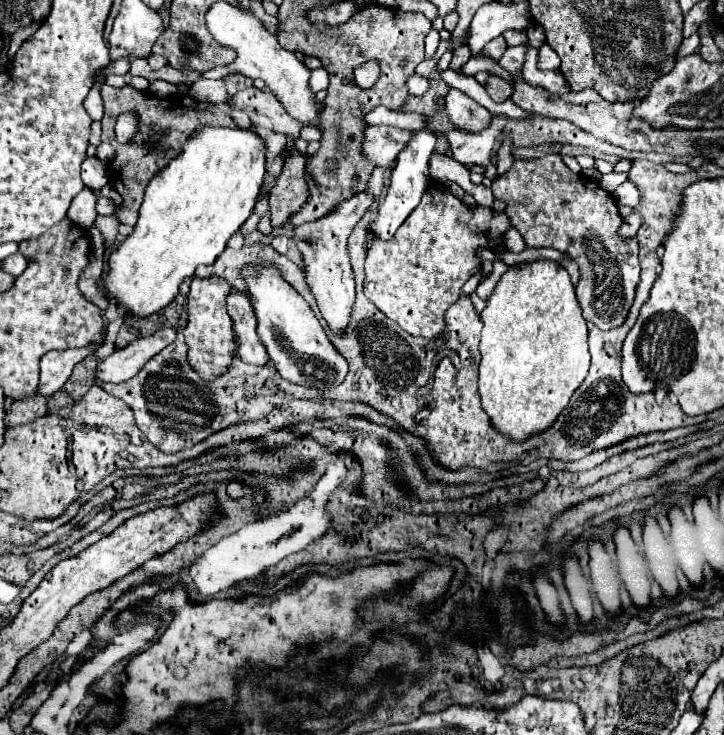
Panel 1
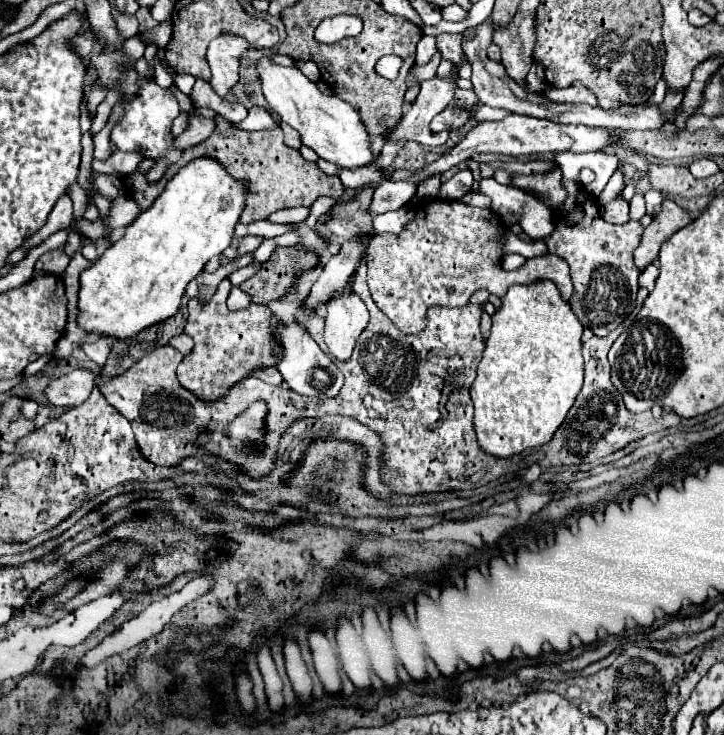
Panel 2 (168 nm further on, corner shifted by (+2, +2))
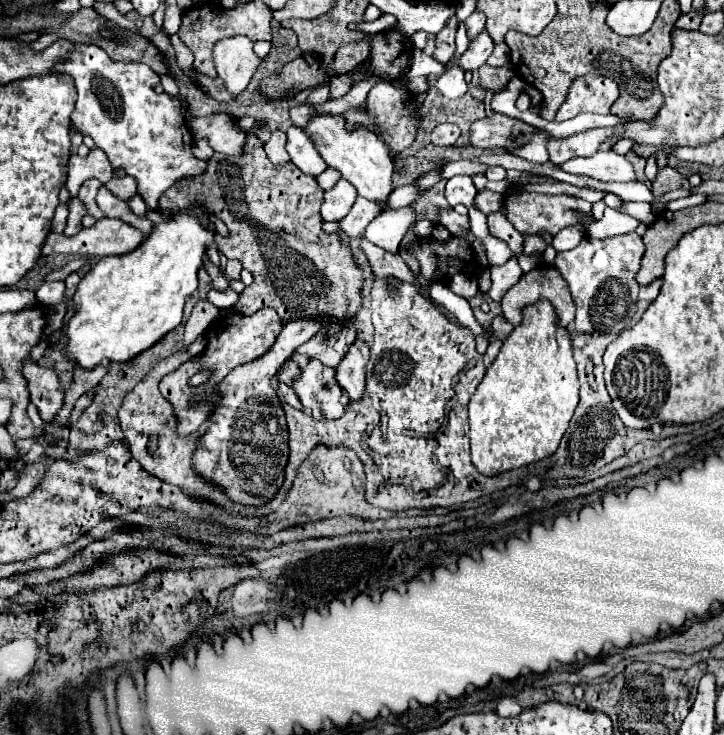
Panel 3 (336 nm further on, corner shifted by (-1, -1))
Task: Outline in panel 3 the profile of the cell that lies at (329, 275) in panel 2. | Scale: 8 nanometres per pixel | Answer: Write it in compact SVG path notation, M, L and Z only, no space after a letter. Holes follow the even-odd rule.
M292 320L284 324L276 344L258 360L230 372L218 386L222 400L210 424L202 428L194 452L194 468L208 480L226 488L230 500L240 504L266 504L284 480L288 460L288 430L282 402L276 396L272 378L288 356L322 328L320 320Z

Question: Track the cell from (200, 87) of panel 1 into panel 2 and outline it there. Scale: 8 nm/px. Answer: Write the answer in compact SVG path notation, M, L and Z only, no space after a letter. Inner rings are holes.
M219 35L207 47L207 61L211 65L211 87L219 97L239 81L239 61L249 49L249 43L239 35Z

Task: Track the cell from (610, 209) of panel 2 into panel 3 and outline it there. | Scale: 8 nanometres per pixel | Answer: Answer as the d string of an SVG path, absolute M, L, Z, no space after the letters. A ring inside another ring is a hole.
M624 201L619 211L624 212L624 214L630 214L630 216L634 216L634 218L638 218L638 220L642 220L646 226L653 224L657 218L657 213L654 212L650 204L646 202Z

